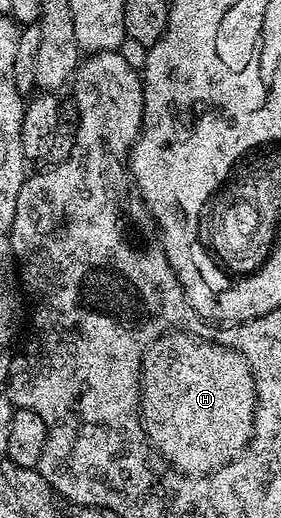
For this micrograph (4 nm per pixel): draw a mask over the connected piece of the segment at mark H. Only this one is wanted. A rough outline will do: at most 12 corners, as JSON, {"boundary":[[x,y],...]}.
{"boundary":[[178,329],[143,356],[148,441],[188,476],[251,438],[246,359]]}

